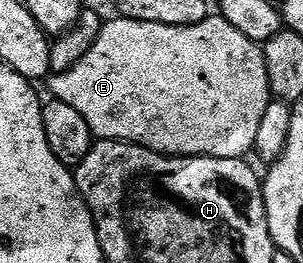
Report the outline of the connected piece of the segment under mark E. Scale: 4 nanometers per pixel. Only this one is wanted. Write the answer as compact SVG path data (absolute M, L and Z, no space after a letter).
M120 17L106 22L99 33L99 41L91 45L91 53L79 61L67 73L58 75L50 74L47 84L53 92L52 98L71 105L71 109L78 111L83 116L83 121L93 130L98 140L124 139L127 143L137 143L152 151L158 151L161 155L206 155L216 159L240 159L248 156L255 145L255 133L263 122L263 113L267 113L267 105L271 101L269 94L269 82L267 81L267 65L265 64L265 52L256 43L252 43L235 25L231 25L220 17L210 17L199 25L187 25L176 27L175 25L151 25L147 21L131 21Z

